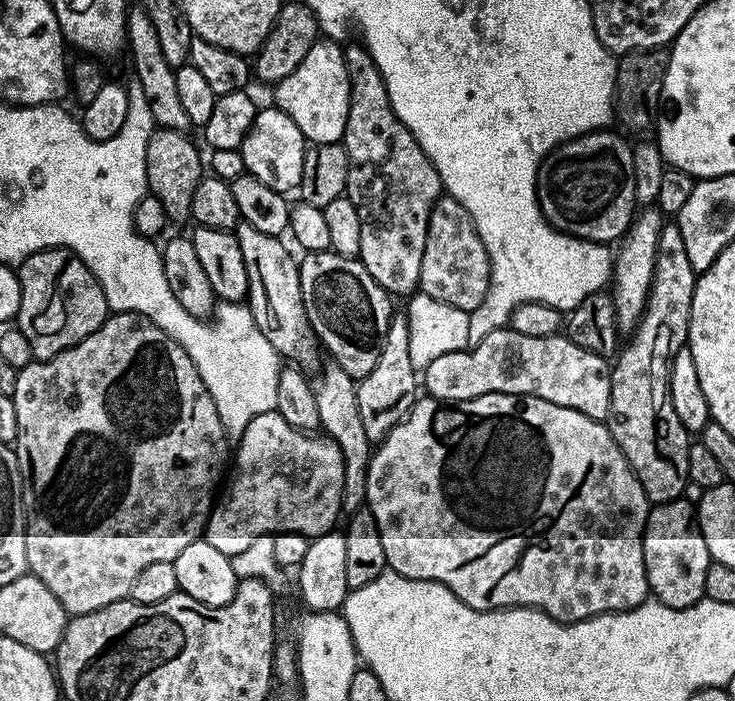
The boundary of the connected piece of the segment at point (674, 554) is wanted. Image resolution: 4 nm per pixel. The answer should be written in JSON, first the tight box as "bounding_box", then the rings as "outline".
{"bounding_box":[644,498,713,608],"outline":[[[683,498],[649,507],[644,527],[644,565],[651,595],[671,608],[689,608],[705,599],[706,570],[713,563],[700,533],[696,508]]]}

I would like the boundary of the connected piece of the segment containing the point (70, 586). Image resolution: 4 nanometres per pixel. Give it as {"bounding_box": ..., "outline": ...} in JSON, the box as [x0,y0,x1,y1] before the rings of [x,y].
{"bounding_box":[12,312,230,617],"outline":[[[118,312],[109,315],[104,325],[98,330],[94,330],[94,334],[90,334],[82,342],[78,342],[73,348],[67,348],[62,354],[55,356],[53,360],[36,360],[31,364],[27,364],[25,368],[17,371],[12,401],[14,402],[14,410],[18,410],[18,438],[14,445],[14,451],[18,458],[20,489],[24,495],[24,533],[26,534],[26,562],[28,563],[28,572],[38,577],[42,582],[42,586],[46,586],[46,590],[50,590],[50,594],[54,594],[54,598],[58,598],[58,602],[62,602],[64,611],[68,613],[69,617],[90,614],[94,610],[102,610],[102,606],[110,606],[114,602],[131,597],[134,578],[138,578],[138,574],[142,574],[142,570],[146,570],[146,566],[152,565],[153,562],[172,562],[176,560],[178,554],[182,554],[182,550],[186,550],[186,546],[190,546],[190,542],[203,537],[204,528],[208,524],[208,516],[212,513],[214,501],[218,496],[216,483],[219,482],[220,475],[224,472],[224,463],[227,460],[229,463],[230,460],[230,441],[228,435],[224,433],[222,418],[218,418],[218,410],[214,406],[214,398],[210,398],[210,394],[206,390],[206,386],[202,382],[202,378],[198,374],[194,362],[190,362],[186,350],[182,350],[182,346],[178,346],[178,342],[171,340],[157,324],[150,322],[150,318],[141,316],[139,312]]]}

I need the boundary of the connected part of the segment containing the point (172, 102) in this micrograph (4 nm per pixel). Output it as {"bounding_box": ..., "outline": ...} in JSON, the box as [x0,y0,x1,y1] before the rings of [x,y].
{"bounding_box":[125,4,191,131],"outline":[[[136,4],[129,7],[125,24],[125,39],[128,51],[132,56],[132,64],[136,74],[135,81],[142,86],[143,93],[150,105],[152,121],[157,127],[178,129],[185,131],[191,127],[186,110],[179,101],[178,86],[175,69],[172,69],[162,55],[162,46],[159,45],[158,34],[154,24],[143,5]]]}

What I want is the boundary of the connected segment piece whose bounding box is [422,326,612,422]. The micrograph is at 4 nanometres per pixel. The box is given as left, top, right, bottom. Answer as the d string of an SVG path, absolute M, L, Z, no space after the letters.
M510 326L494 330L494 334L486 334L482 342L471 345L463 352L442 354L442 358L434 358L430 366L422 370L422 388L434 400L469 400L482 394L514 394L515 396L537 396L546 398L546 402L554 402L558 406L566 406L570 410L578 410L592 420L607 421L610 410L610 386L612 385L612 368L609 361L598 354L590 354L590 350L582 350L569 340L567 335L557 334L546 338L530 338L527 334L518 334Z

